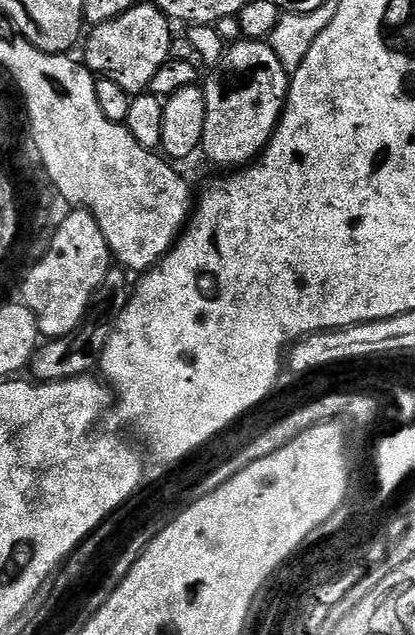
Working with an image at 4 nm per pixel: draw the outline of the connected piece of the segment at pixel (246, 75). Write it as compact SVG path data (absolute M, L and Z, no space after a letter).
M242 38L230 44L203 85L206 95L205 131L201 151L224 169L242 168L256 160L283 116L290 74L274 54L270 42Z

